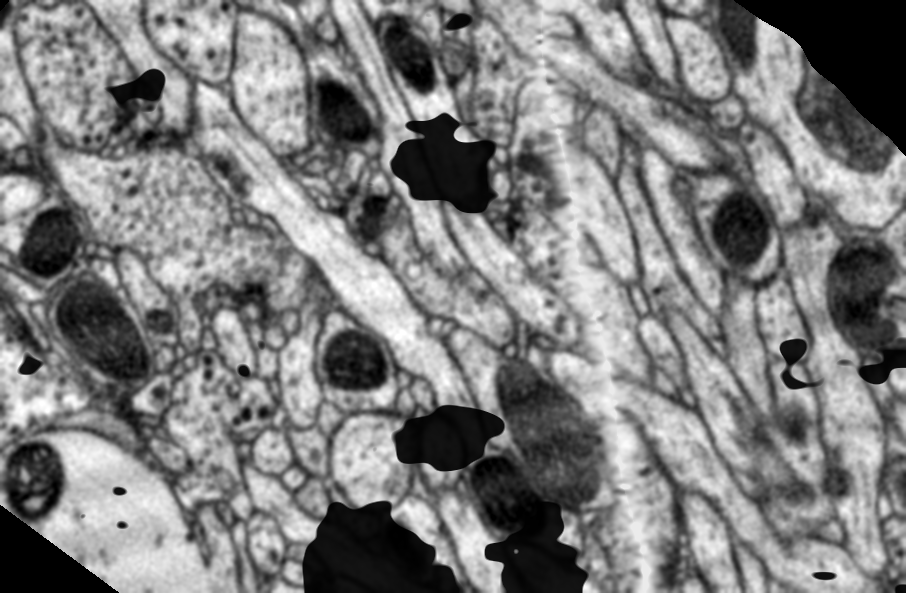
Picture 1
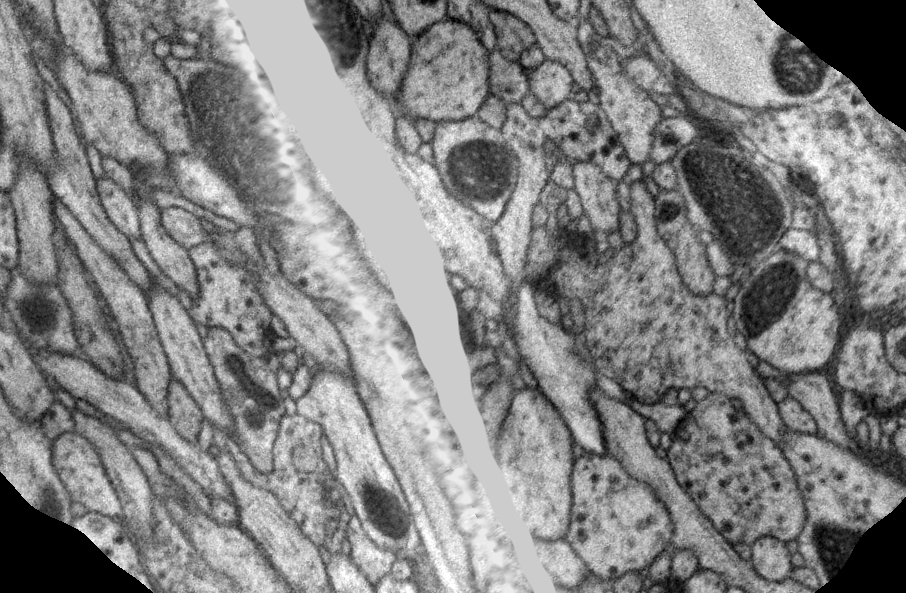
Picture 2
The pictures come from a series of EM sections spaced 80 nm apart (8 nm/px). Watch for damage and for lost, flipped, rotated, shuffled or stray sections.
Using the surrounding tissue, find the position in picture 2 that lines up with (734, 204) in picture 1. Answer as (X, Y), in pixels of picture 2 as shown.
(47, 334)

